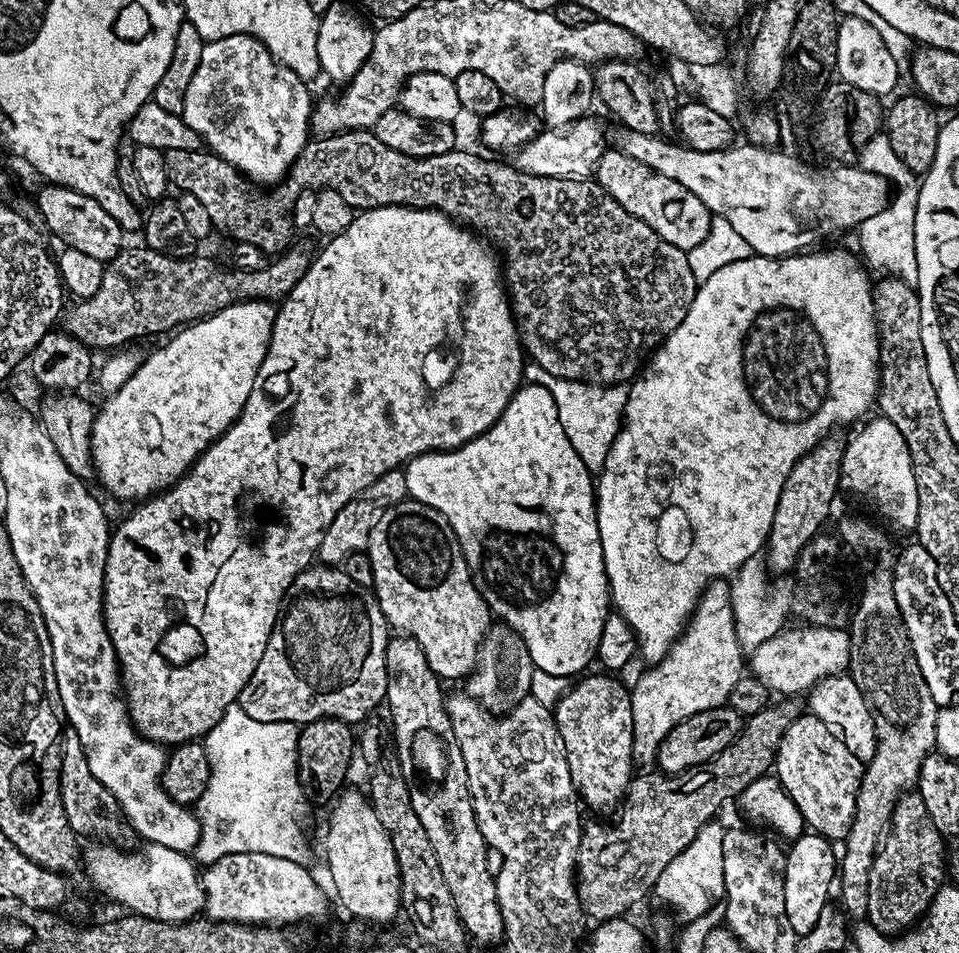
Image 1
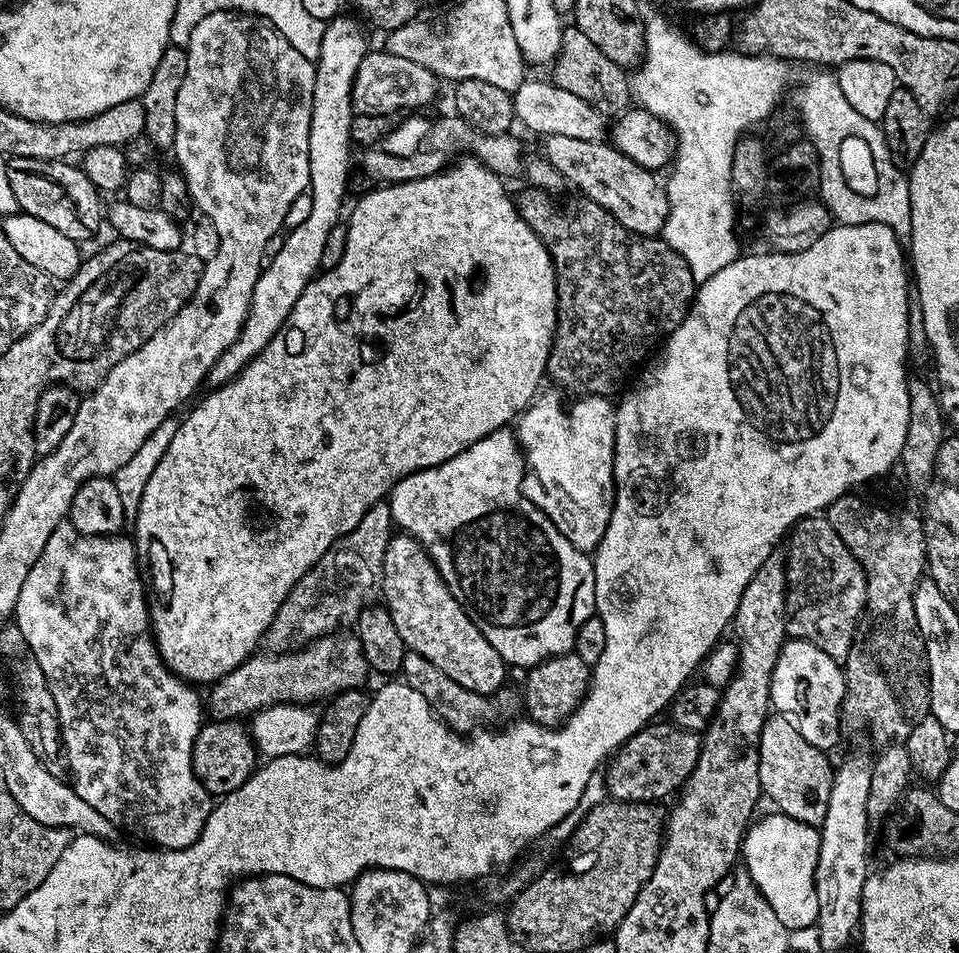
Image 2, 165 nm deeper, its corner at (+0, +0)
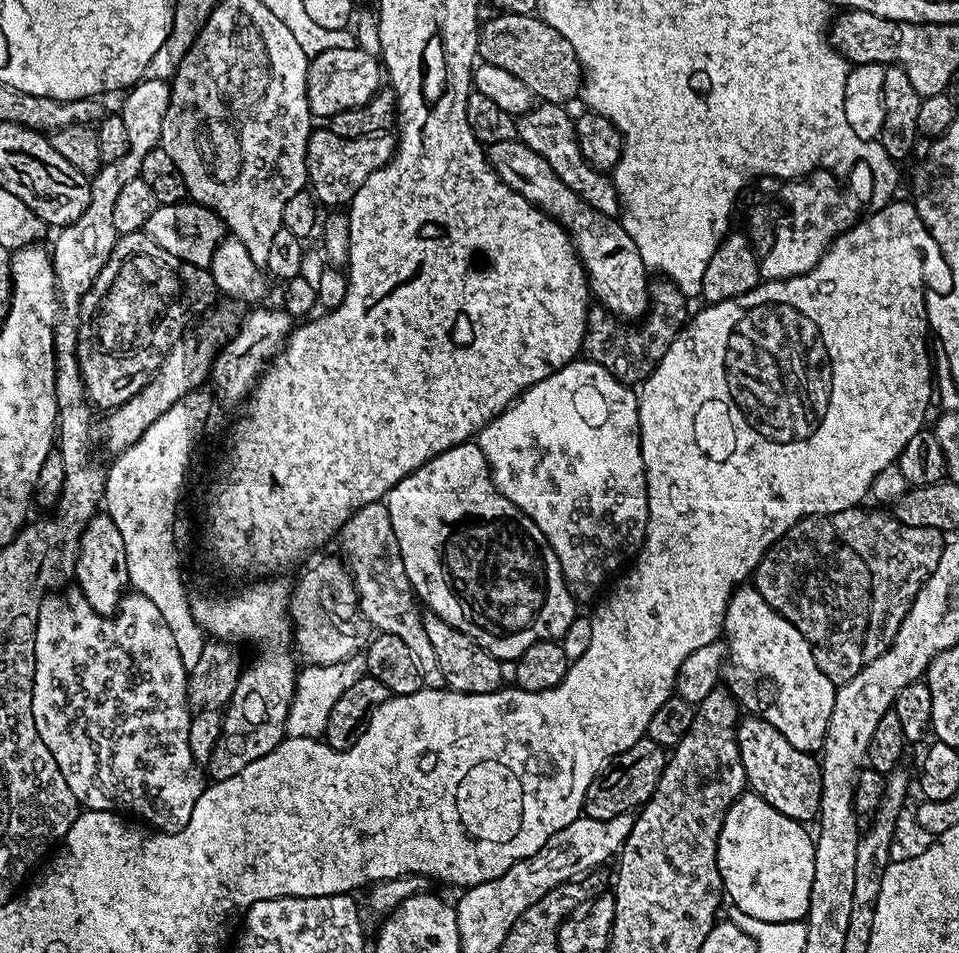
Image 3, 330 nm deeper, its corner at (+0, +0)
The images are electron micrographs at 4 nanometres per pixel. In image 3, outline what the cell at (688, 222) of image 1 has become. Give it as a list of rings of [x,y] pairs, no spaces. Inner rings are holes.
[[[537,103],[519,117],[516,135],[526,146],[530,146],[530,150],[534,150],[534,154],[538,154],[550,164],[550,170],[554,170],[554,174],[558,174],[558,178],[562,178],[562,182],[566,182],[566,186],[574,190],[574,194],[594,206],[594,210],[607,216],[619,217],[622,209],[616,188],[605,173],[586,162],[576,141],[576,126],[573,117],[568,117],[568,110],[559,104]]]

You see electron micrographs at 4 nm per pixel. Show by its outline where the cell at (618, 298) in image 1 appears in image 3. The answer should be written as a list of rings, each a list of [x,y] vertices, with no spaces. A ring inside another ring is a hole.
[[[660,278],[657,281],[650,288],[650,311],[635,326],[629,326],[599,306],[593,307],[588,314],[583,355],[598,366],[610,370],[610,374],[629,386],[644,383],[646,377],[656,369],[657,362],[666,354],[666,350],[670,350],[670,346],[679,338],[681,330],[690,319],[689,297],[683,296],[671,280]]]

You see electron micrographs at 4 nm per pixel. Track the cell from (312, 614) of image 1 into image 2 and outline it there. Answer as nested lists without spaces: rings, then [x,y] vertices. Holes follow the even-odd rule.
[[[344,634],[322,636],[303,650],[252,655],[245,664],[239,664],[233,672],[207,689],[206,708],[212,711],[211,719],[251,718],[264,708],[273,708],[276,704],[308,706],[316,702],[312,700],[324,702],[340,692],[360,688],[363,680],[370,676],[362,642],[355,634],[340,635]]]

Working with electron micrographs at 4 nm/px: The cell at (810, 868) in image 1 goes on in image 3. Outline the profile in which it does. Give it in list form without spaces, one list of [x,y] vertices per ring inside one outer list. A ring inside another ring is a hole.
[[[751,790],[745,791],[728,808],[722,822],[716,861],[724,883],[723,895],[732,899],[732,904],[740,911],[738,913],[741,917],[768,923],[794,923],[807,917],[810,890],[814,886],[816,845],[813,833],[808,833],[804,828],[807,827],[801,821],[792,820],[786,814],[774,810],[774,806],[770,806]]]

